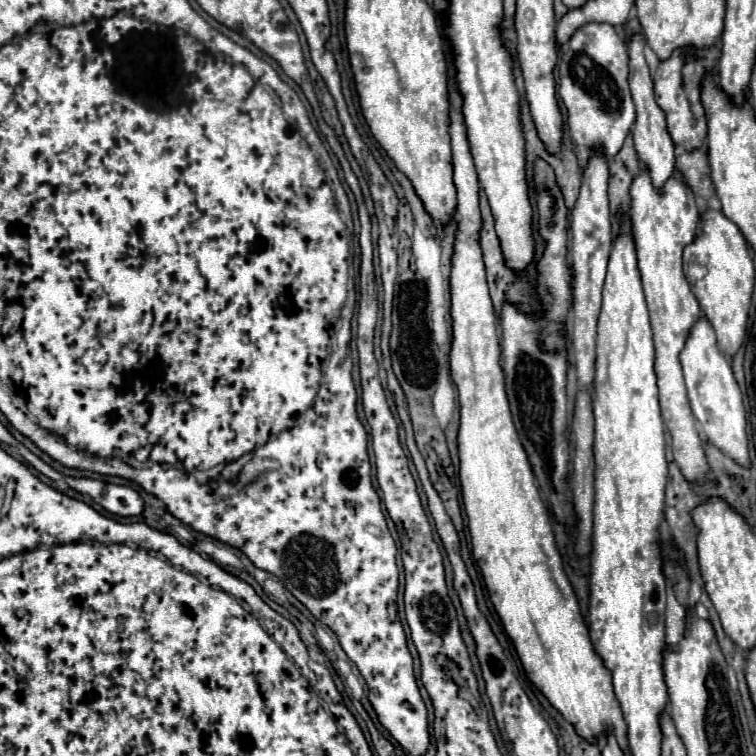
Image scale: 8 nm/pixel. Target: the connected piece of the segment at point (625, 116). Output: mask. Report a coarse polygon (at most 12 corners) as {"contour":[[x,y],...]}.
{"contour":[[585,24],[557,92],[579,168],[613,158],[635,122],[625,40]]}

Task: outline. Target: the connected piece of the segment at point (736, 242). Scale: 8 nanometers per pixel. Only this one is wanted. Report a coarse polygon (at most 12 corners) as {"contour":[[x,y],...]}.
{"contour":[[721,210],[685,246],[707,276],[691,290],[733,356],[745,338],[753,258]]}

